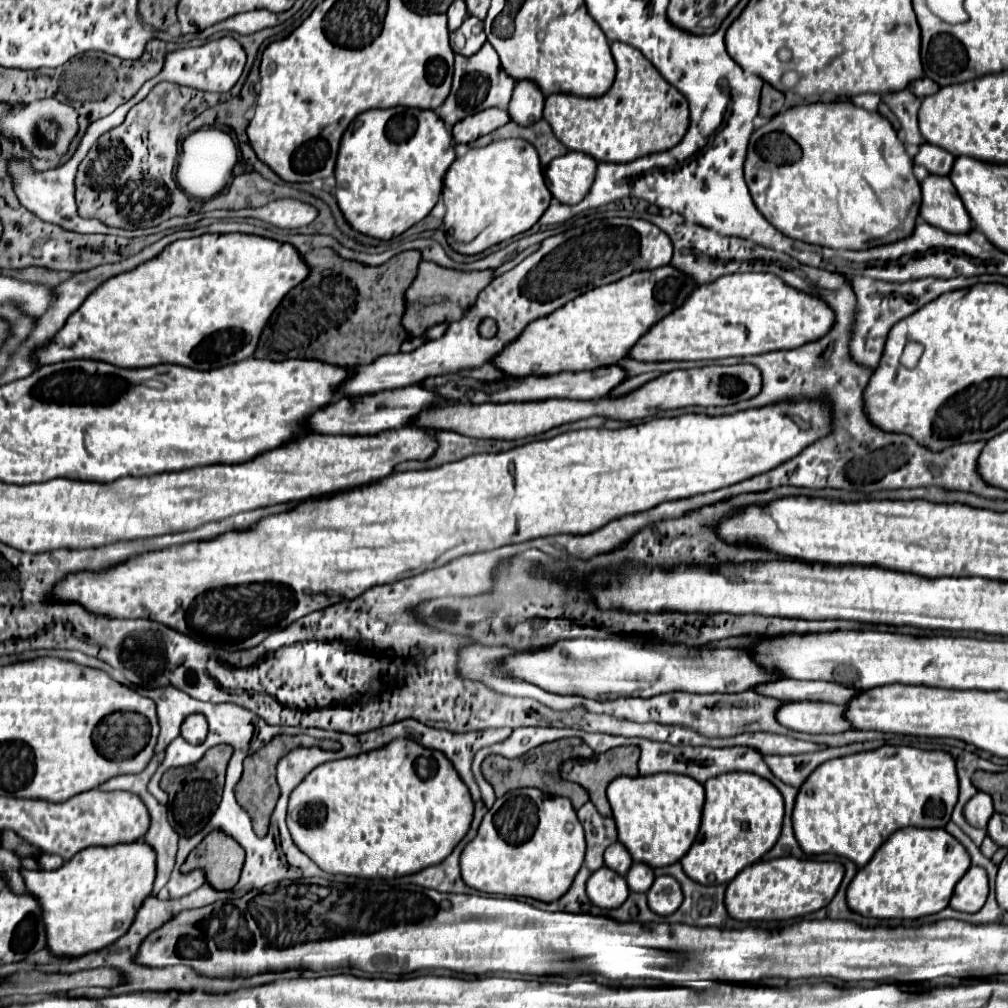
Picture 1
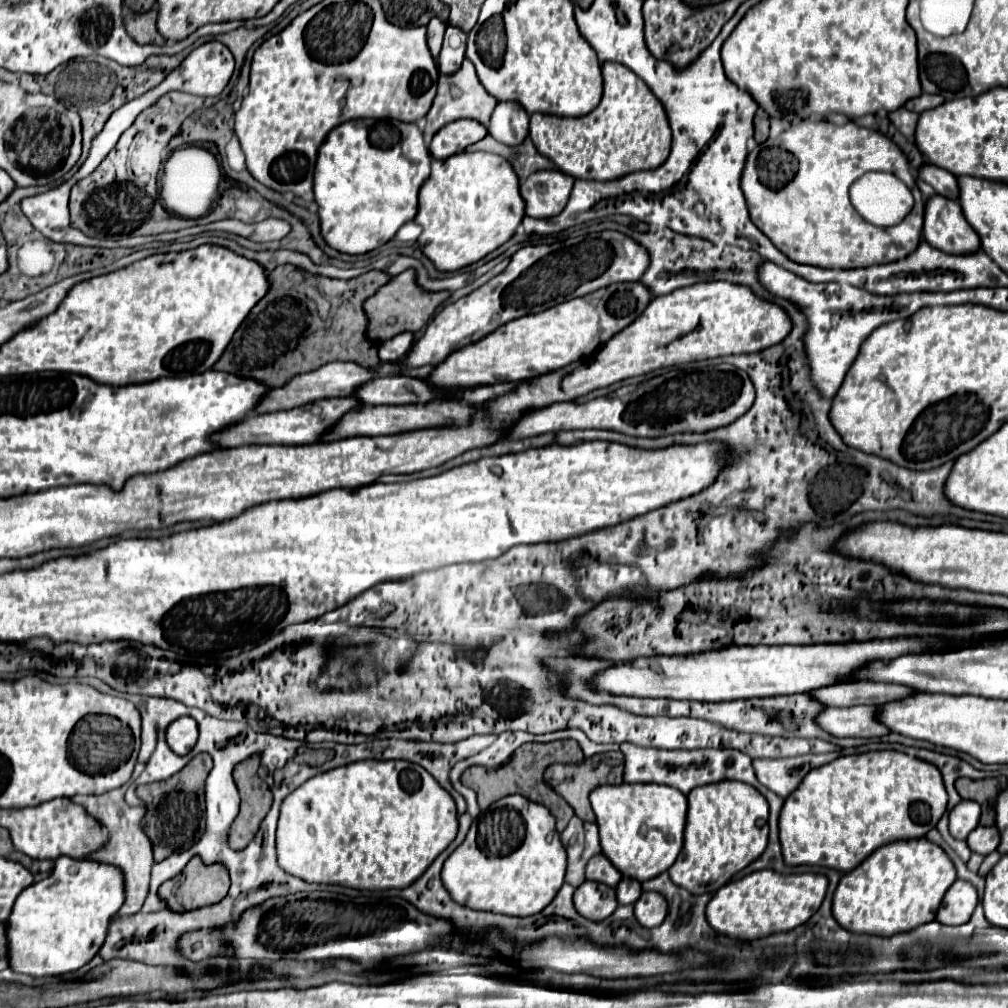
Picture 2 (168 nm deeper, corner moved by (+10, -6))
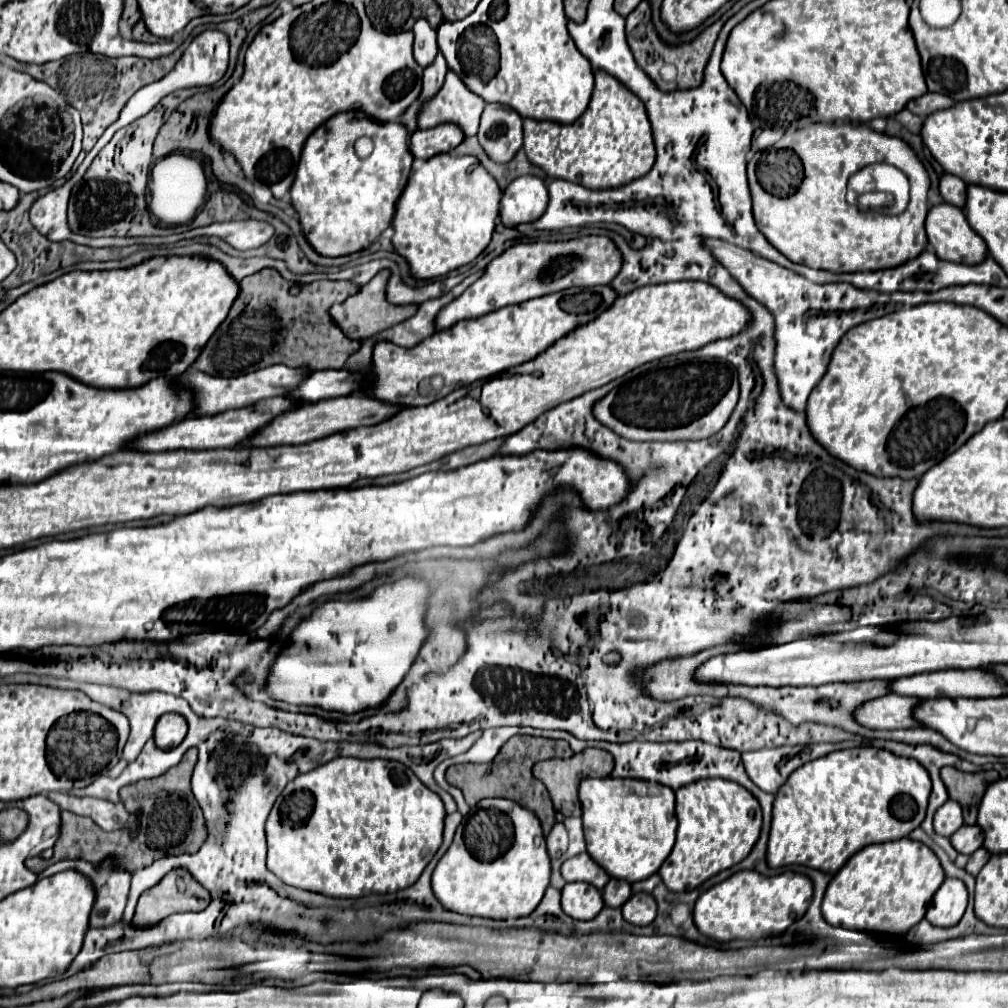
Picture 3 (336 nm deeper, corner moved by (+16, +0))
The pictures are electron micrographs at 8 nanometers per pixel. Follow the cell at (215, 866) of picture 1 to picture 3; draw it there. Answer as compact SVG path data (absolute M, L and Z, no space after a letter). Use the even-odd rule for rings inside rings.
M174 869L168 873L168 877L164 877L158 885L154 885L152 889L144 891L138 899L136 905L136 913L134 913L134 925L136 927L148 927L148 925L156 925L158 921L166 919L172 913L182 913L182 911L202 911L208 903L212 901L210 891L204 889L186 869Z

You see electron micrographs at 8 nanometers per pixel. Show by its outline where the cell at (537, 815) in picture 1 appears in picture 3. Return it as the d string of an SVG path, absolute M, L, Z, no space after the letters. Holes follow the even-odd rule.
M494 797L478 801L462 819L452 845L432 873L432 889L450 911L516 919L538 907L550 885L550 873L552 865L540 819L532 811L520 809L516 801Z

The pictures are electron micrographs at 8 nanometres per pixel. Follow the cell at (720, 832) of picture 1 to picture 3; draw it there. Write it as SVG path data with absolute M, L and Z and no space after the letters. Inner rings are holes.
M700 779L676 791L678 835L676 845L658 875L672 891L700 887L712 875L730 869L748 857L762 829L762 809L746 787L728 779Z

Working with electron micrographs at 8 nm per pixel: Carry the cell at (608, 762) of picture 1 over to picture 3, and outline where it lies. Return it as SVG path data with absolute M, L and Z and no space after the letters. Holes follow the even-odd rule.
M584 749L582 753L572 755L570 759L548 759L534 765L534 777L540 779L554 801L554 809L564 817L582 817L582 805L578 799L578 785L588 777L610 777L614 769L614 757L604 749Z

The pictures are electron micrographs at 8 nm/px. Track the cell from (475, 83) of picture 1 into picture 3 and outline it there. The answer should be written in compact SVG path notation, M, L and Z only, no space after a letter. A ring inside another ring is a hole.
M450 69L442 89L422 105L418 113L418 129L430 129L448 121L460 125L466 137L476 135L484 105L484 99L472 93Z

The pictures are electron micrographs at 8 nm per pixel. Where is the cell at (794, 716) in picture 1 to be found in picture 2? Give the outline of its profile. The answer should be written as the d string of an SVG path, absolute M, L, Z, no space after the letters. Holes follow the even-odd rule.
M856 705L856 707L826 707L818 715L818 723L822 729L826 729L834 737L882 737L888 735L886 727L874 719L874 707Z

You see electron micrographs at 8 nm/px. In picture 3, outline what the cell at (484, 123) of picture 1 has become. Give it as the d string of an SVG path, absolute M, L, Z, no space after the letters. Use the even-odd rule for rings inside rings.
M440 123L426 131L416 131L410 139L410 151L416 159L430 159L438 153L446 153L464 141L464 133L454 123Z

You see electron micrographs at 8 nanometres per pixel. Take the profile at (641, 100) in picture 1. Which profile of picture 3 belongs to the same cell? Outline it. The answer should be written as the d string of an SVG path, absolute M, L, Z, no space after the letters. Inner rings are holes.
M594 71L596 85L590 99L588 109L574 123L556 123L556 121L536 121L524 119L524 151L528 159L542 167L548 177L566 179L574 183L582 183L588 189L606 189L620 187L632 179L646 175L656 161L656 145L652 135L652 125L646 113L644 103L616 77L606 71Z

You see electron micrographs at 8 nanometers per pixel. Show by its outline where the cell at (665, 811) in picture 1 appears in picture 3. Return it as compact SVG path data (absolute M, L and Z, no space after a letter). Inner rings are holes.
M586 779L580 783L580 803L588 853L600 867L606 869L610 877L624 879L628 883L640 881L656 873L670 855L676 839L678 821L674 813L674 791L666 785L644 779Z

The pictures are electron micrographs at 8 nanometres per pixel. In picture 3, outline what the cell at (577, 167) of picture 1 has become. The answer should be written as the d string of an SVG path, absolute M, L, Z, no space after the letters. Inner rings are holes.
M518 177L504 189L500 203L500 219L508 227L542 217L548 205L548 185L540 177Z

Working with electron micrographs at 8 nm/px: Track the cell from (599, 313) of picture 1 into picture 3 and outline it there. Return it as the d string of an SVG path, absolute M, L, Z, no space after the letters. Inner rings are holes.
M610 285L566 289L548 297L492 311L480 319L456 323L452 329L434 333L428 341L424 341L424 345L416 345L416 349L400 349L390 341L378 341L374 345L372 373L376 373L376 381L380 381L380 385L376 385L376 389L368 395L406 407L430 405L456 389L532 361L558 339L610 309L618 297L620 295Z

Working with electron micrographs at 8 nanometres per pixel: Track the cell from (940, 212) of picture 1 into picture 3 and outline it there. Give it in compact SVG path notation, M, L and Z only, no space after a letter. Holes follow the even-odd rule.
M950 203L930 207L926 217L928 243L944 261L974 265L986 257L984 239L964 221L964 211Z

